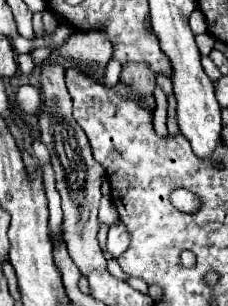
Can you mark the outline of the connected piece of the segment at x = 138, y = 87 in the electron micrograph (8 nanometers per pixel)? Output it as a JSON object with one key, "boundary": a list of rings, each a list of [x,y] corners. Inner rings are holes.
{"boundary":[[[127,63],[121,73],[121,81],[133,89],[133,93],[153,93],[155,73],[147,63]]]}

